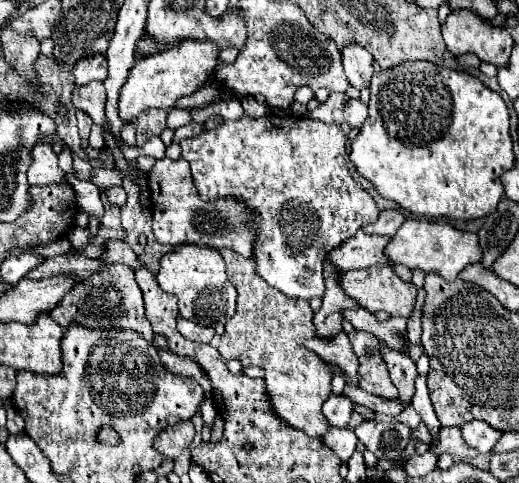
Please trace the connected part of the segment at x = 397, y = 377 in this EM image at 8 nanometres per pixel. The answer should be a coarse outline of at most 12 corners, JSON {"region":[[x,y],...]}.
{"region":[[382,344],[392,384],[400,402],[410,404],[414,396],[416,364],[410,356]]}

